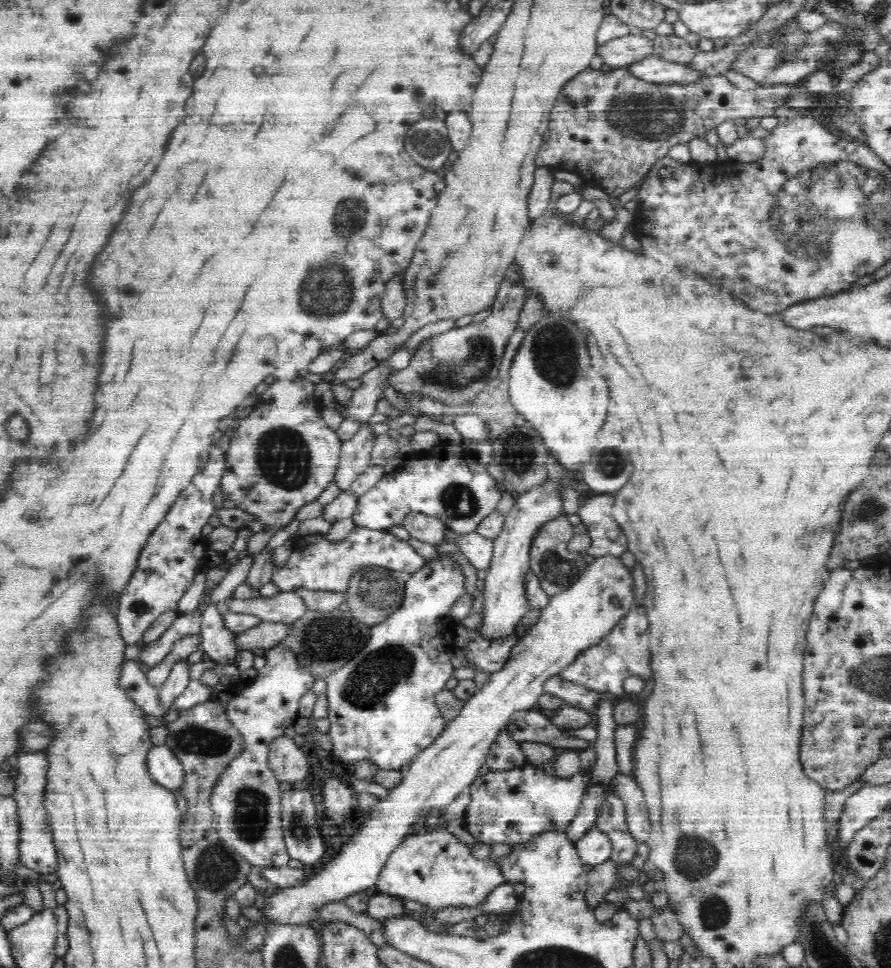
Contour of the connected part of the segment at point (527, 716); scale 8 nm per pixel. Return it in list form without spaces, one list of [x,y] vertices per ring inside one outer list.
[[[538,711],[518,712],[511,720],[510,736],[517,742],[545,744],[557,751],[580,751],[594,746],[594,738],[578,737],[570,731],[558,729]]]

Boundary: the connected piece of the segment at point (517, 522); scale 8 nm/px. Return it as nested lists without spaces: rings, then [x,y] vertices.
[[[549,482],[546,487],[535,489],[528,495],[518,498],[510,514],[505,518],[504,531],[501,536],[493,540],[493,557],[486,568],[486,587],[482,594],[482,610],[480,610],[480,627],[476,629],[477,638],[482,638],[490,644],[502,644],[510,640],[524,622],[526,614],[530,612],[530,600],[527,596],[525,574],[529,568],[529,544],[533,532],[546,520],[552,520],[563,513],[560,493],[556,486]]]

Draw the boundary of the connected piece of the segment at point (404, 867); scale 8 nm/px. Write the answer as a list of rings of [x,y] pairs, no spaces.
[[[446,828],[431,833],[423,830],[409,834],[406,840],[393,848],[393,851],[385,860],[376,881],[379,893],[396,897],[397,899],[418,902],[426,908],[427,912],[442,910],[442,908],[465,908],[465,910],[480,910],[488,904],[490,894],[496,888],[506,884],[508,880],[498,862],[492,858],[478,858],[474,856],[472,847],[461,842],[454,834],[448,833]]]

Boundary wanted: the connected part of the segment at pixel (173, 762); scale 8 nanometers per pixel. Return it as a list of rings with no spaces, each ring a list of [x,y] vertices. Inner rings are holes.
[[[166,744],[154,746],[148,756],[148,767],[158,783],[173,791],[180,791],[186,778],[184,763]]]

